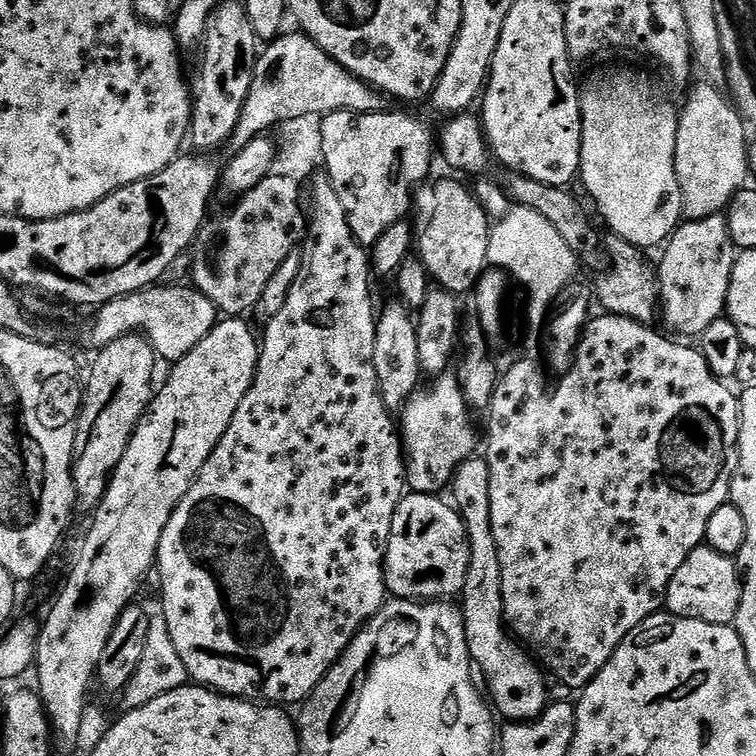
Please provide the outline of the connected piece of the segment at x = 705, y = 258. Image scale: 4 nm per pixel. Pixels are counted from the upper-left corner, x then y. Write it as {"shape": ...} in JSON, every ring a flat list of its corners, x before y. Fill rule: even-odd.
{"shape":[[723,215,681,223,668,237,660,264,658,260,659,311,662,320,674,331,698,338,702,330,710,326,710,322,721,319,728,307,730,274,734,274,737,251,735,242,730,238,727,219]]}

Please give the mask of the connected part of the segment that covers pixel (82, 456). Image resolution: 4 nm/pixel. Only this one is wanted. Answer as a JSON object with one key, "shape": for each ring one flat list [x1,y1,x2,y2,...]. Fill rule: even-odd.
{"shape":[[143,334,123,336,110,342,95,353,96,361,92,364,92,373,87,373,84,388,84,402,80,406,80,421,76,423,76,445,72,455,72,477,76,491,75,507,87,514,95,513,96,507,108,489,108,481,112,478,112,471,122,462,122,454,126,454,126,446,132,440,140,420,147,412,154,395,152,375,156,372,158,357,148,337]]}

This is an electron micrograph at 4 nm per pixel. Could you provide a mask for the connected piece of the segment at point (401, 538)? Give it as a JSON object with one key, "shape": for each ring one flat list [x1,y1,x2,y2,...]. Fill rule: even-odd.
{"shape":[[409,491,400,500,398,510,392,519,392,529,388,546,384,550,384,580,388,591,398,600,417,602,444,602,456,598,464,591,466,574,470,566,468,531,464,529,464,519,447,499,430,492]]}

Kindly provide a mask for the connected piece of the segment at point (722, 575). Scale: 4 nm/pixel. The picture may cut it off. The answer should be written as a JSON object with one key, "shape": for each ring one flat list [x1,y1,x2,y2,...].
{"shape":[[701,546,692,551,682,566,678,566,678,574,674,574,668,587,666,608,673,616,711,624,732,624,738,614,741,587,742,576,737,561,718,554,713,548]]}

